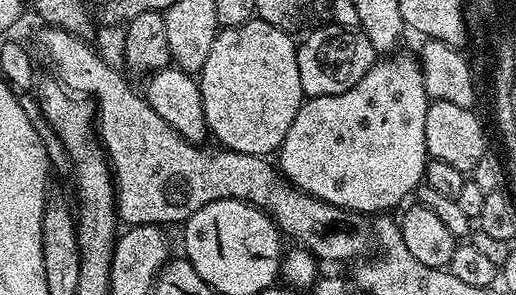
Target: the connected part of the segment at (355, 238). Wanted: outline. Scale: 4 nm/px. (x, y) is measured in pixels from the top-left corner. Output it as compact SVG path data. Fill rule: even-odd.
M41 29L35 37L35 45L55 68L54 76L68 90L82 91L95 102L97 140L111 166L117 217L124 226L171 227L174 221L186 223L209 203L237 199L262 209L288 238L296 237L299 240L296 242L315 254L320 262L355 263L372 252L375 231L364 214L328 205L296 189L272 162L271 165L267 162L270 160L266 156L245 155L222 147L203 149L207 147L185 140L149 107L146 96L139 94L138 97L130 83L105 58L90 49L86 40L63 29Z

